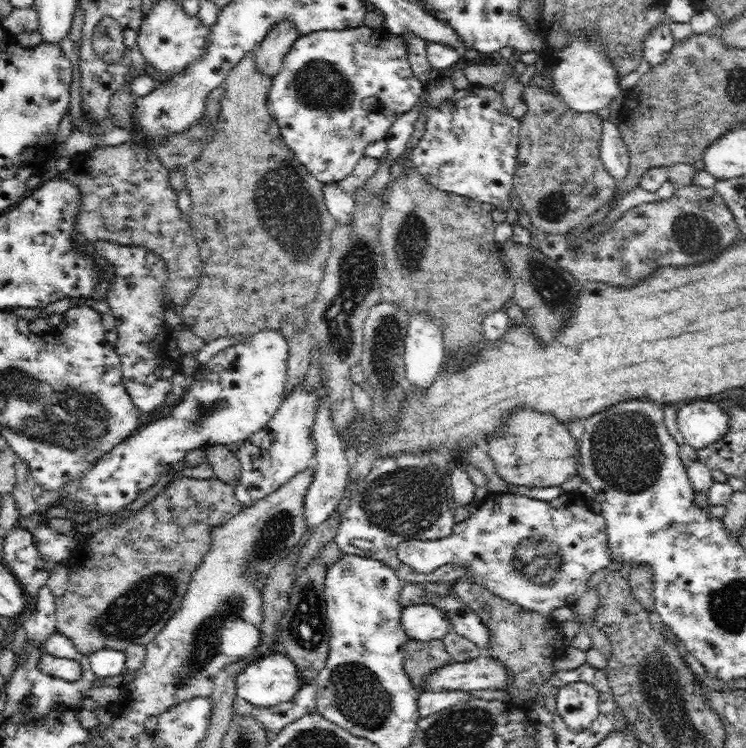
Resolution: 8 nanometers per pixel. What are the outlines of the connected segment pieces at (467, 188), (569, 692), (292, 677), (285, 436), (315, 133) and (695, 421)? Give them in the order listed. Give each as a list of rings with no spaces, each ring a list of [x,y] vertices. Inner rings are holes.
[[[472,85],[468,90],[456,90],[452,98],[447,98],[437,105],[430,107],[427,112],[423,112],[422,117],[426,119],[426,128],[424,136],[420,139],[420,142],[416,144],[414,150],[408,154],[410,157],[411,165],[423,178],[426,183],[434,186],[440,190],[446,191],[447,193],[456,193],[459,196],[464,196],[480,203],[488,203],[494,205],[499,211],[506,213],[512,208],[512,202],[510,195],[513,192],[513,181],[514,174],[518,165],[518,144],[519,144],[519,133],[520,133],[520,121],[514,118],[504,106],[503,96],[501,93],[496,92],[492,87],[479,87]]]
[[[582,682],[564,686],[557,695],[557,709],[562,723],[568,725],[572,732],[588,730],[599,713],[596,688]]]
[[[270,654],[255,660],[241,670],[236,678],[237,696],[256,707],[271,707],[296,696],[304,684],[294,662],[284,654]]]
[[[302,384],[292,389],[278,407],[275,416],[262,430],[255,432],[242,441],[236,450],[241,464],[241,474],[235,489],[235,497],[244,504],[252,506],[257,500],[268,496],[290,480],[294,475],[313,465],[315,448],[312,445],[311,432],[318,413],[315,391],[308,394]]]
[[[362,25],[344,30],[319,30],[310,32],[310,34],[300,35],[296,42],[290,46],[290,50],[286,52],[280,72],[272,78],[266,104],[268,110],[270,110],[270,115],[274,117],[274,121],[280,125],[280,132],[285,144],[293,151],[299,165],[306,168],[308,173],[312,174],[319,182],[337,184],[354,171],[357,163],[365,156],[366,148],[371,143],[381,141],[388,135],[392,122],[400,114],[412,110],[416,102],[424,99],[427,87],[414,76],[411,64],[408,62],[408,49],[406,49],[406,43],[402,41],[402,35],[392,34],[386,26],[373,29]]]
[[[717,399],[691,400],[678,405],[678,430],[696,450],[718,442],[728,432],[729,415]]]

